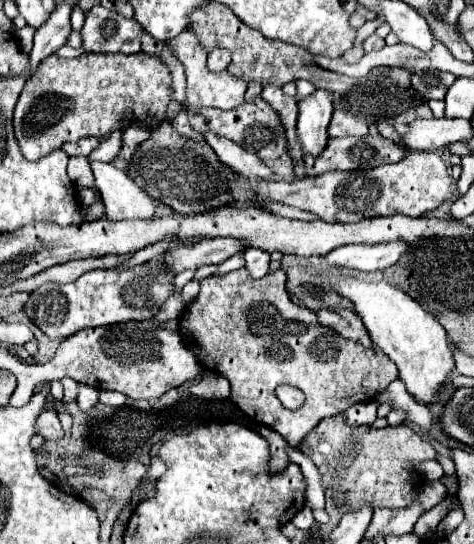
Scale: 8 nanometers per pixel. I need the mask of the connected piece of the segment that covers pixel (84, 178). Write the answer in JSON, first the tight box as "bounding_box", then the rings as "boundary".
{"bounding_box":[67,157,96,189],"boundary":[[[70,157],[67,174],[76,187],[96,189],[94,176],[86,157]]]}

